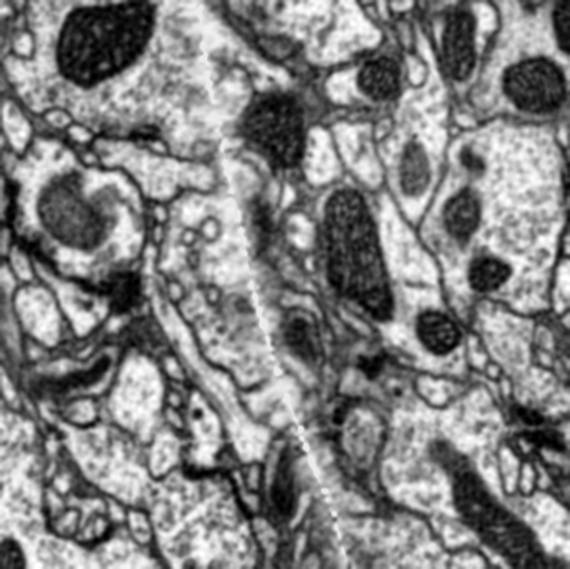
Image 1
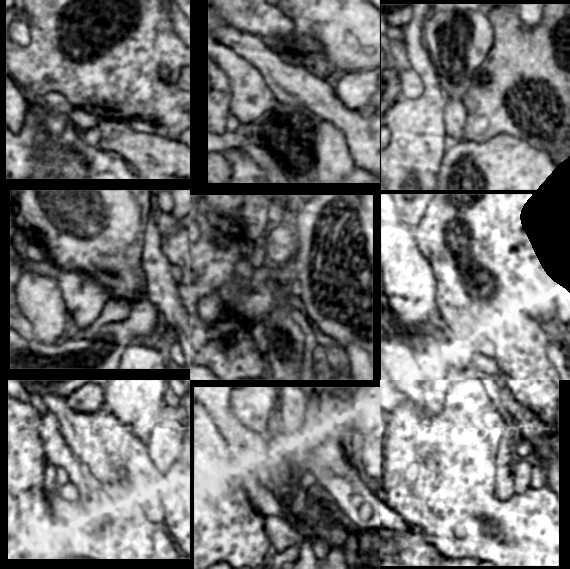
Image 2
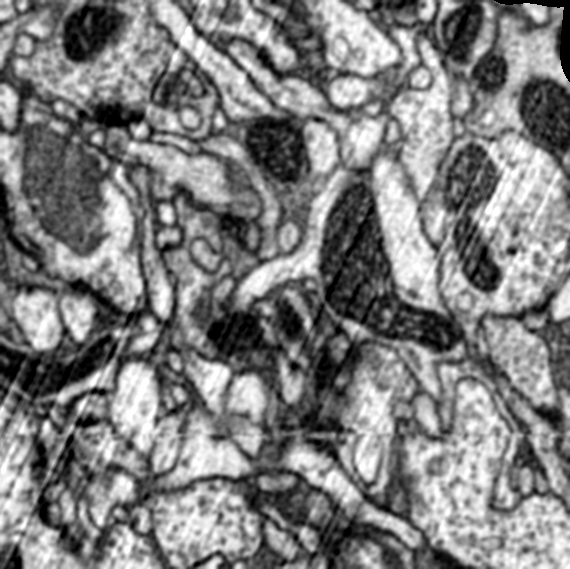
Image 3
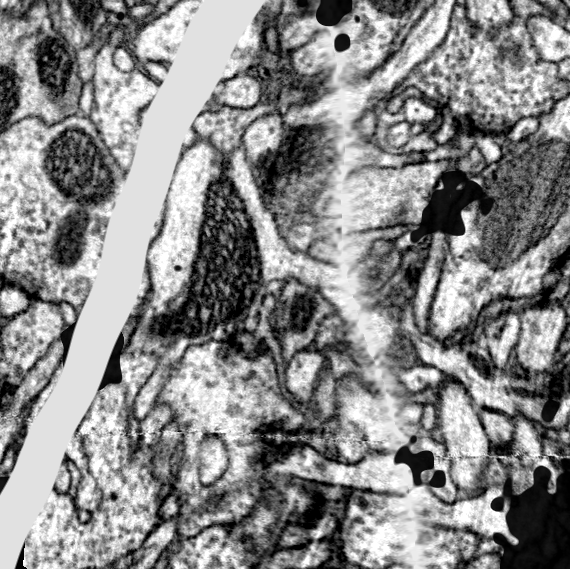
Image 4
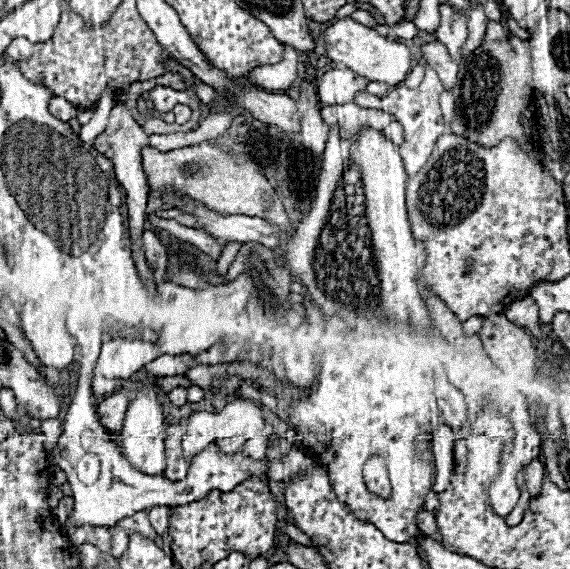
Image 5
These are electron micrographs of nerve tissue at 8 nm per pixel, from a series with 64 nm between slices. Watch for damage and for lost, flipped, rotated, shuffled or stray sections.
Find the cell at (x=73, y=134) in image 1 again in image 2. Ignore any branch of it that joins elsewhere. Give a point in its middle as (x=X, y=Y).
(x=84, y=120)

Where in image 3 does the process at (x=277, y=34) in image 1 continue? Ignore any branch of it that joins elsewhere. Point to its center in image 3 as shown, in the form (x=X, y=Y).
(x=352, y=43)

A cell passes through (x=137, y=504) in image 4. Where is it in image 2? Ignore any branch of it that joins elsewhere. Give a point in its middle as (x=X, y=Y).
(x=439, y=473)

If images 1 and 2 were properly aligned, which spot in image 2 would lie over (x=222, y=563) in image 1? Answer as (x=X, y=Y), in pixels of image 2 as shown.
(x=230, y=559)

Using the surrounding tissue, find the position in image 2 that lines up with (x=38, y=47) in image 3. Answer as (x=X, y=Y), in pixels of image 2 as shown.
(x=37, y=39)

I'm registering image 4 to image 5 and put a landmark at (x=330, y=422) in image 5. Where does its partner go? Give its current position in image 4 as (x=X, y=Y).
(x=268, y=421)

